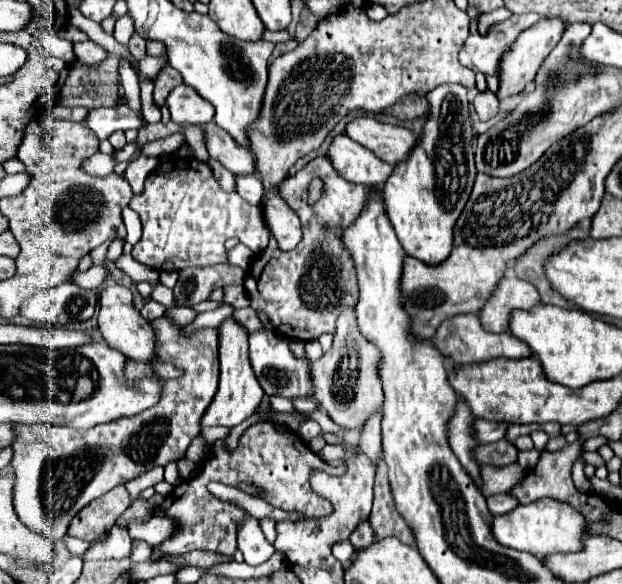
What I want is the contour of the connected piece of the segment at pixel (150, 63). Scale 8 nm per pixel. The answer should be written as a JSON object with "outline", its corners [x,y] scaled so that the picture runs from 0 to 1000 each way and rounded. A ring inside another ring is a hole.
{"outline":[[[235,92],[235,99],[222,103],[222,120],[225,120],[225,127],[232,127],[235,134],[244,137],[248,127],[254,127],[254,120],[257,120],[260,113],[267,113],[267,110],[270,110],[267,99],[244,99],[244,96]]]}

